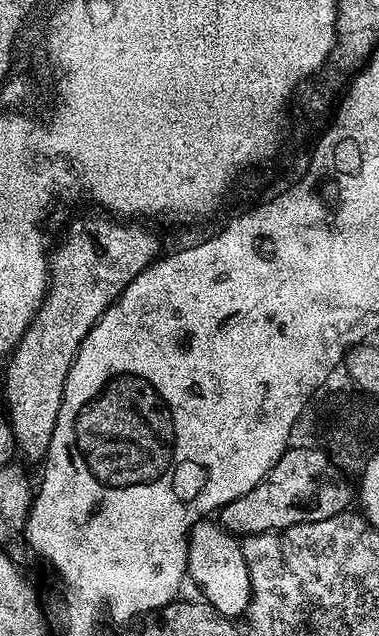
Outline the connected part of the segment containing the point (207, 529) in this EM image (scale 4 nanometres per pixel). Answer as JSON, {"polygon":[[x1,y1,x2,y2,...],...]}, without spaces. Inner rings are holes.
{"polygon":[[203,518,190,531,188,562,186,571,189,579,202,587,205,603,211,604,217,612,227,618,238,618,250,606,250,579,248,566,244,562,242,545,231,533,213,519]]}

